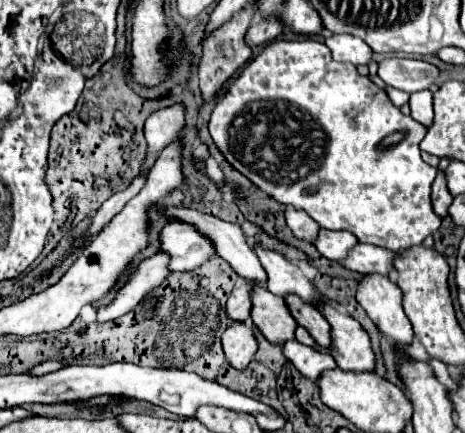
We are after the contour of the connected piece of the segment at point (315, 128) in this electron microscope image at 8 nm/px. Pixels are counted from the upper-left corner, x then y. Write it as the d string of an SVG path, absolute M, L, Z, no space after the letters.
M274 40L274 42L270 42L256 56L256 60L250 60L246 64L246 68L232 80L226 94L218 100L216 108L212 110L208 130L210 130L214 144L224 154L224 158L240 174L244 174L252 184L256 184L260 190L264 190L268 196L272 196L280 204L290 204L294 208L308 212L308 216L314 218L320 224L320 228L348 230L348 232L354 232L362 244L374 244L374 246L398 252L398 250L406 250L414 244L422 244L424 238L434 234L440 226L440 218L432 212L432 202L430 202L430 186L432 186L438 170L428 166L420 158L420 148L418 148L422 136L426 134L426 126L414 122L410 116L404 116L390 102L388 94L384 90L380 90L378 86L374 86L368 76L360 76L352 64L334 62L326 44L320 40Z

